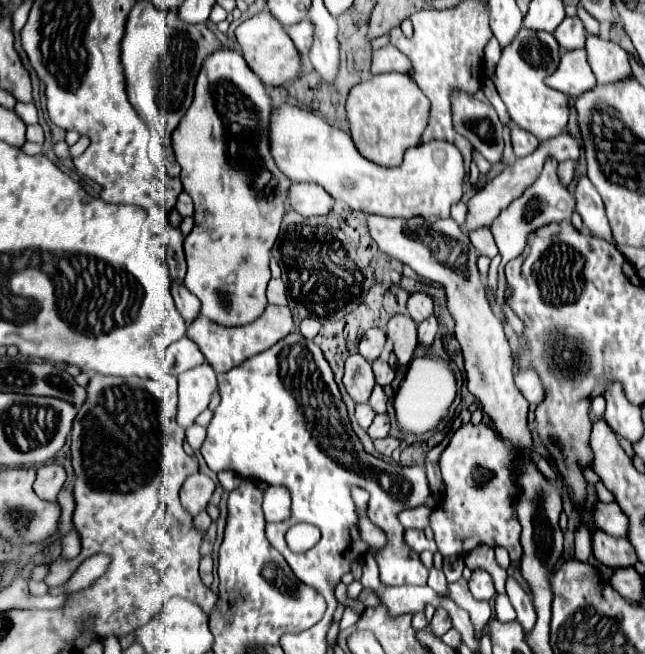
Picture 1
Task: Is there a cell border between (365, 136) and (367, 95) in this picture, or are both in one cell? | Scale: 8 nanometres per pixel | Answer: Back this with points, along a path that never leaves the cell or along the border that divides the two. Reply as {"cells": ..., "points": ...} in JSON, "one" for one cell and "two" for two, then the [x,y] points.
{"cells":"one","points":[[374,116]]}

